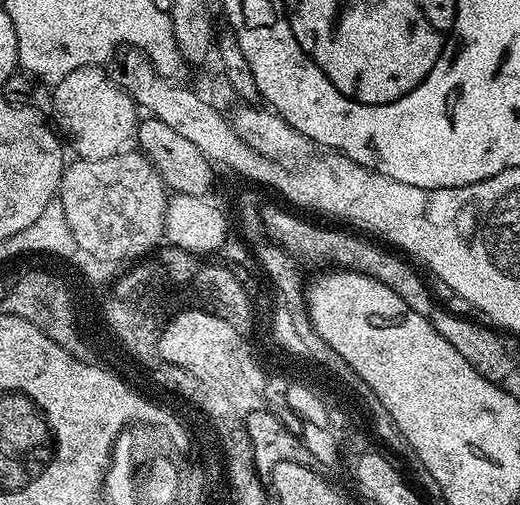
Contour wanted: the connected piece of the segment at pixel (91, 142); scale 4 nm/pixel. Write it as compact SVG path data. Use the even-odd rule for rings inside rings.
M96 66L70 72L56 84L51 93L57 96L57 111L61 125L73 137L81 151L80 160L96 161L120 152L138 128L139 109L131 96Z

